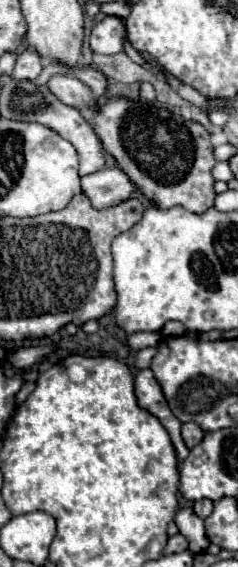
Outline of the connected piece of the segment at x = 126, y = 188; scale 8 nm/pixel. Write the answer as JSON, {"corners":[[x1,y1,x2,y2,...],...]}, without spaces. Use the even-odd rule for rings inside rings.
{"corners":[[112,167,82,177,82,191,90,197,96,209,106,209,126,201,136,187,126,179,126,173,120,167]]}

